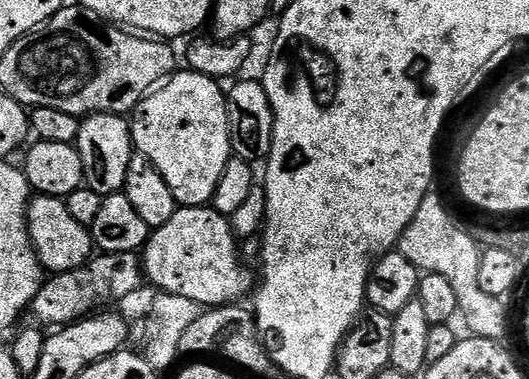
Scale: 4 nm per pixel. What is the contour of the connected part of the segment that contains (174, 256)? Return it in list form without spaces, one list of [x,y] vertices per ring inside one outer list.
[[[213,206],[179,207],[166,224],[151,230],[144,248],[144,275],[159,292],[188,297],[204,309],[234,305],[246,294],[247,298],[256,283],[249,269],[242,267],[238,246],[229,218]]]

